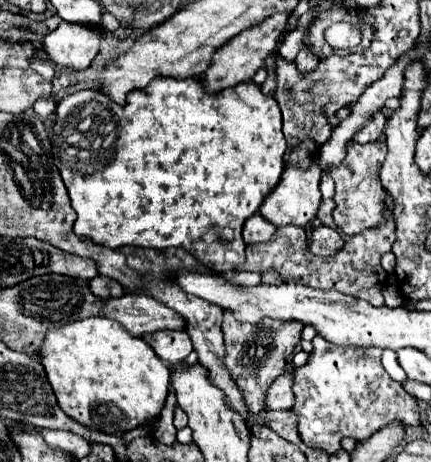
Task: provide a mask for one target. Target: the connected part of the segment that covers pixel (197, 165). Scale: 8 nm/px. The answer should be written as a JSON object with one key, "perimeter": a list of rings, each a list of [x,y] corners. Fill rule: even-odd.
{"perimeter":[[[157,77],[151,81],[149,87],[141,91],[131,91],[127,95],[127,105],[117,105],[111,103],[101,91],[97,89],[85,89],[77,91],[69,97],[65,97],[59,107],[57,107],[57,123],[53,127],[53,157],[55,165],[65,181],[65,187],[69,191],[71,207],[77,213],[77,221],[73,223],[73,231],[79,237],[91,239],[95,245],[105,245],[109,249],[119,249],[123,245],[135,245],[135,247],[153,247],[153,249],[167,249],[167,247],[181,247],[189,251],[199,263],[203,263],[211,271],[221,271],[229,273],[239,265],[239,261],[245,261],[245,243],[241,237],[243,221],[251,217],[263,199],[273,191],[273,187],[279,183],[281,173],[283,173],[283,153],[285,153],[285,139],[281,133],[281,111],[277,101],[271,95],[263,95],[253,81],[249,83],[239,83],[231,89],[225,89],[217,95],[207,95],[203,85],[197,79],[167,79],[167,77]],[[227,253],[237,253],[239,261],[225,261]]]}

